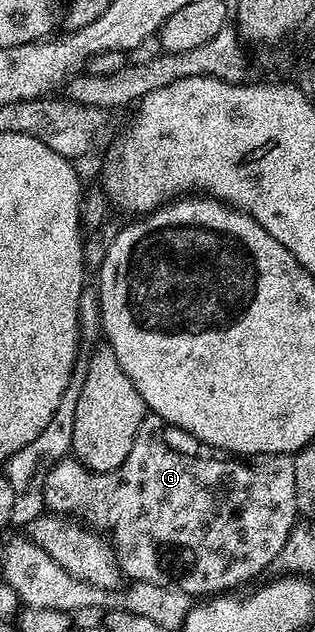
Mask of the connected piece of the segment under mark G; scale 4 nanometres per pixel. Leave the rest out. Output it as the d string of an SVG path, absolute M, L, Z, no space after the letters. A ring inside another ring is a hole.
M151 414L145 415L144 421L142 422L142 426L138 426L138 434L134 438L134 446L130 446L130 454L126 454L126 462L122 462L122 466L117 468L115 472L92 472L86 467L86 465L80 463L79 460L75 458L65 458L59 460L54 467L52 467L49 472L44 476L42 481L42 487L44 489L44 507L47 509L49 513L58 515L58 516L71 516L72 519L80 521L80 523L84 524L86 527L92 529L94 532L98 532L101 534L109 534L108 532L112 532L111 539L114 541L114 547L116 550L116 561L120 564L120 571L123 573L125 577L129 581L137 580L138 582L150 582L154 586L166 586L167 588L177 588L178 590L182 590L186 594L190 594L193 598L208 598L213 594L228 594L233 590L239 589L236 588L239 584L248 584L251 585L253 581L252 579L255 576L260 576L265 571L266 573L271 569L272 563L274 562L274 558L278 558L278 554L282 554L282 546L286 546L286 538L289 534L292 533L292 528L298 523L298 515L295 508L295 486L294 486L294 462L293 457L291 455L279 452L278 454L258 454L258 458L254 458L256 460L256 466L252 466L252 462L238 462L234 461L233 464L220 464L220 462L198 462L200 460L200 450L202 450L202 458L208 458L208 456L204 456L204 443L198 438L194 438L194 434L190 434L186 430L182 430L178 426L174 426L170 422L166 422L160 416L153 416ZM164 444L186 444L184 446L184 456L188 456L188 458L184 458L184 456L178 456L178 454L174 454L174 452L170 452ZM216 500L228 500L236 510L226 510L228 514L224 514L224 510L220 508L216 508L214 504L216 504Z

